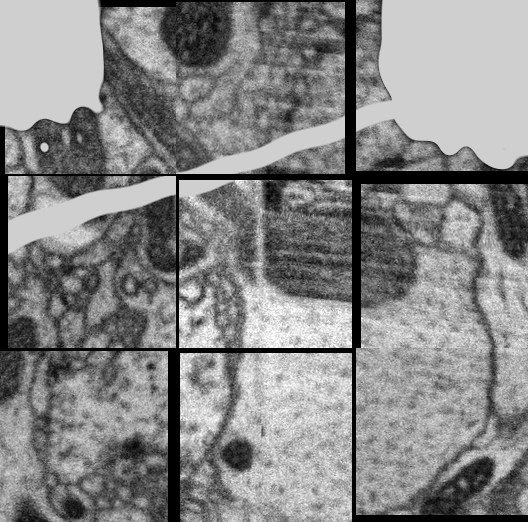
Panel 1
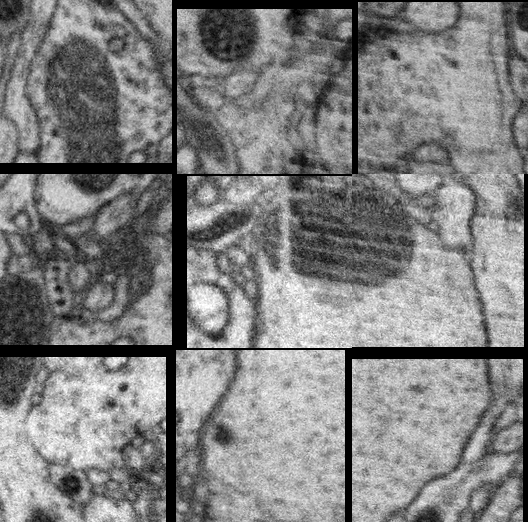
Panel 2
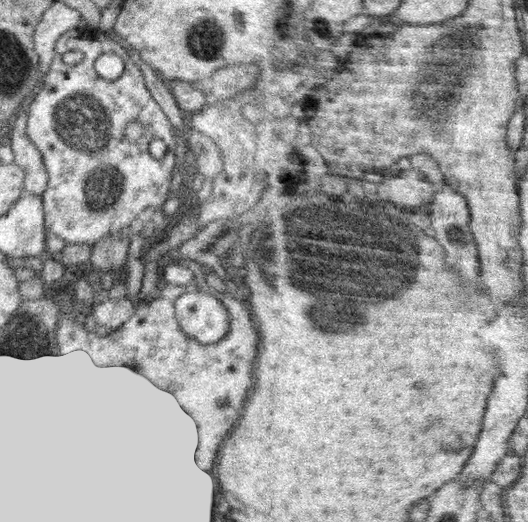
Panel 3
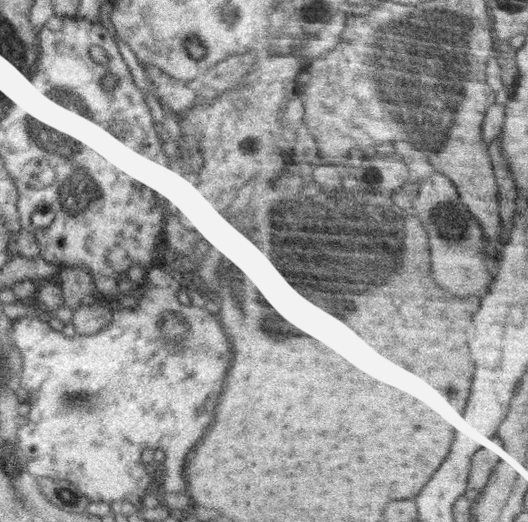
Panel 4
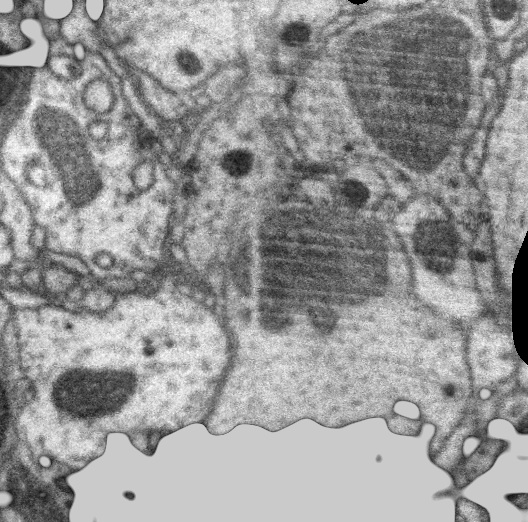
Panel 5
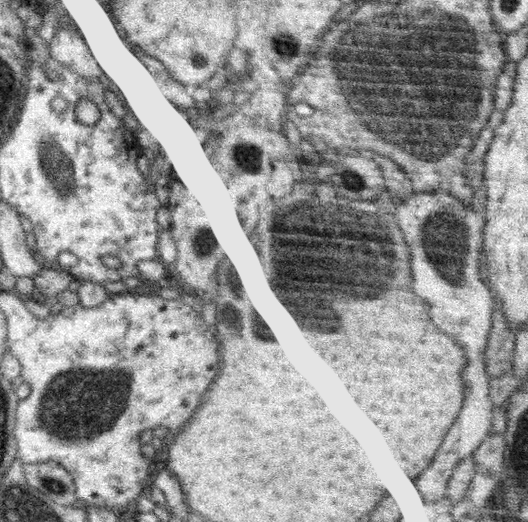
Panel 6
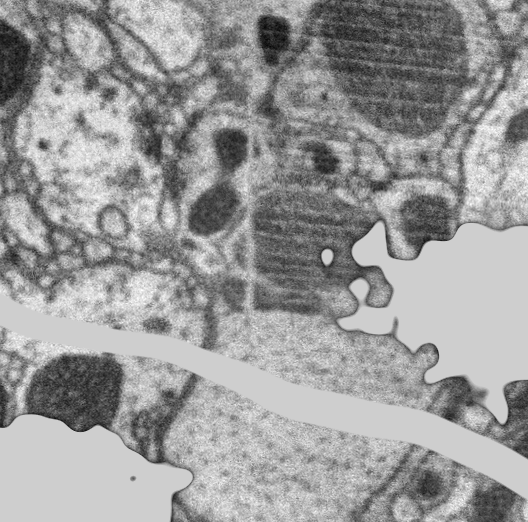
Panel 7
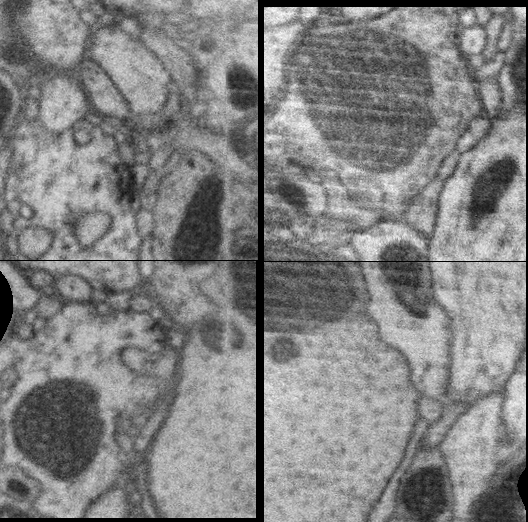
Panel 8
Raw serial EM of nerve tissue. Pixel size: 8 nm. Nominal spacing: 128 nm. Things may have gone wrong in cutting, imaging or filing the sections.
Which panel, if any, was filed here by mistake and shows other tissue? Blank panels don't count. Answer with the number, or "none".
none

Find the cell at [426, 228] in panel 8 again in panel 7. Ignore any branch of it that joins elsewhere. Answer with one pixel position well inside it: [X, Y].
[452, 162]

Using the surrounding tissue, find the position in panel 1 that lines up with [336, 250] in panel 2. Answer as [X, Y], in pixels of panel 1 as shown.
[312, 266]

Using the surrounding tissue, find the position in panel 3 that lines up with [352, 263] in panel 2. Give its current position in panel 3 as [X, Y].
[366, 275]

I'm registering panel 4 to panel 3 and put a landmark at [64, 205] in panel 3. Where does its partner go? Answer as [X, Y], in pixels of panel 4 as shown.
[35, 212]

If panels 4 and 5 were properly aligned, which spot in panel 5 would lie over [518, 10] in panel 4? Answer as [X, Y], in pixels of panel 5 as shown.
[514, 18]

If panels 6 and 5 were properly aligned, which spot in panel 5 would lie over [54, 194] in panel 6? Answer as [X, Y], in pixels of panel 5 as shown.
[64, 187]

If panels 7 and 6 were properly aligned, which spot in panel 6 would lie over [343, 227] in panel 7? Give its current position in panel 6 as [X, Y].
[360, 242]

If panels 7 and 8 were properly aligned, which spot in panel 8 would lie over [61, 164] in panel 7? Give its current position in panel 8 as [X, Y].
[37, 212]

